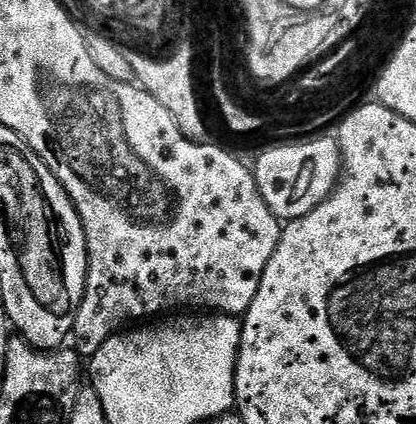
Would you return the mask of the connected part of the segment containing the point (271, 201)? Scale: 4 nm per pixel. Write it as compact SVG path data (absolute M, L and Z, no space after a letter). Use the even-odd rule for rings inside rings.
M310 136L305 140L287 141L287 146L274 146L259 156L258 163L253 163L254 179L260 188L260 196L264 196L268 208L279 220L299 218L315 210L325 198L334 193L334 187L342 177L342 153L337 137L320 137L322 136Z

